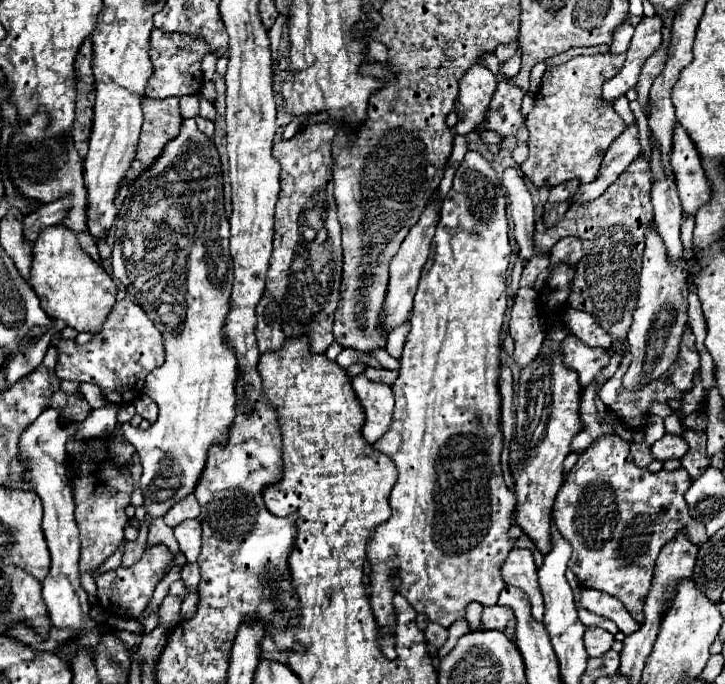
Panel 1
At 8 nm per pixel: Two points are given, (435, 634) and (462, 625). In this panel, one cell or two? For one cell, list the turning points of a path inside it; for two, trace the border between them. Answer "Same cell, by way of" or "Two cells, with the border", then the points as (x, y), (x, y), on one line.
Two cells, with the border (439, 650), (443, 647), (448, 638), (447, 628)

